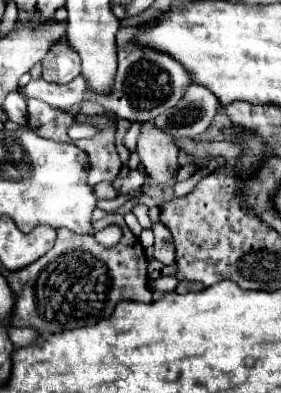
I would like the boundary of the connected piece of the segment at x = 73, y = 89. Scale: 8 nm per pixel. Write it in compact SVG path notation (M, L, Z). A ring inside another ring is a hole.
M78 76L70 84L52 84L46 80L32 80L32 82L28 82L28 86L18 88L16 92L24 100L36 98L36 100L42 100L60 110L70 110L74 104L78 104L80 100L86 100L86 98L94 100L94 96L86 96L86 82L82 80L82 76Z

